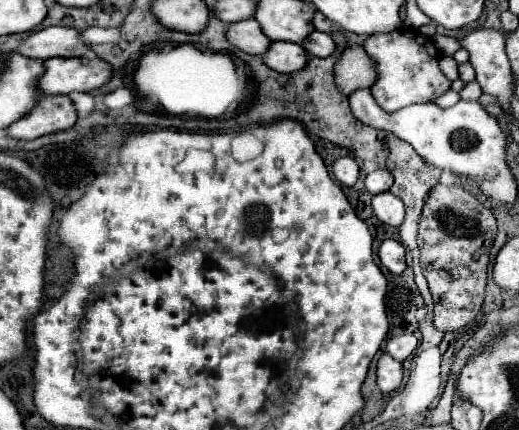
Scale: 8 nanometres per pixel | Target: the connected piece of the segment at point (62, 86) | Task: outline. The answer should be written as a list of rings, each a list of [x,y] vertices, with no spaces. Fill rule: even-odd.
[[[49,58],[45,60],[45,74],[39,80],[39,88],[51,96],[91,92],[105,86],[111,76],[111,64],[101,58]]]

